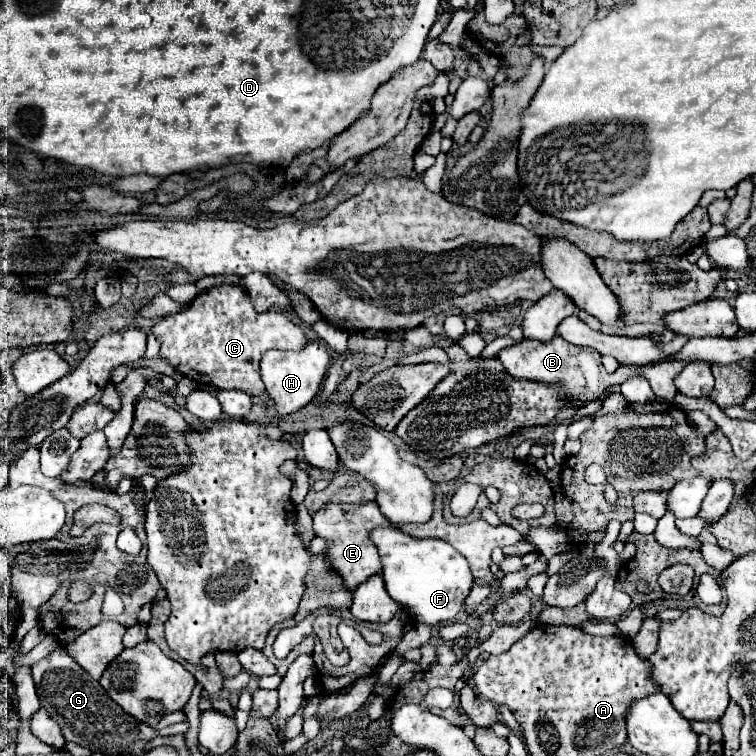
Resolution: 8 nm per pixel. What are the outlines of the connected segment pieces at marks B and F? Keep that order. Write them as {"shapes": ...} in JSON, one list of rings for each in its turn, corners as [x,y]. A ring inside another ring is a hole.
{"shapes":[[[[556,336],[550,342],[522,340],[520,344],[504,348],[498,354],[498,358],[504,364],[506,372],[514,376],[516,380],[530,380],[530,382],[538,382],[546,386],[560,384],[560,390],[564,392],[562,398],[566,404],[598,400],[604,394],[604,390],[612,384],[610,374],[606,374],[598,352],[594,352],[592,348],[584,348],[584,346],[572,346],[560,336]]],[[[380,526],[370,534],[382,558],[382,578],[390,598],[398,600],[418,624],[436,626],[452,620],[470,594],[474,576],[468,562],[448,542],[438,538],[412,538],[396,528]]]]}

